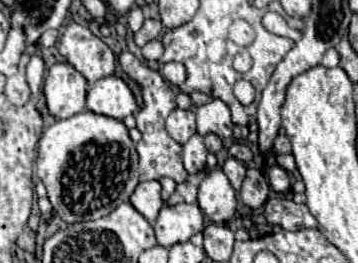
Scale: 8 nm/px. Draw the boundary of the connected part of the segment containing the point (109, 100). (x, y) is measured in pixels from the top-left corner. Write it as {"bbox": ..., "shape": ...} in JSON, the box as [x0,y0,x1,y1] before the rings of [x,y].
{"bbox":[87,75,137,119],"shape":[[[115,75],[99,79],[87,91],[87,109],[111,119],[125,119],[137,111],[135,97],[127,83]]]}

